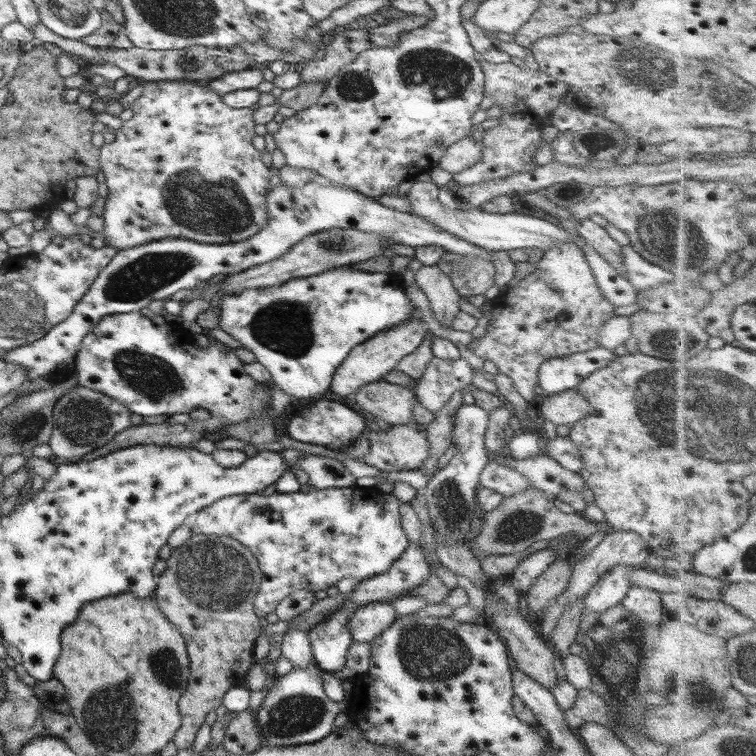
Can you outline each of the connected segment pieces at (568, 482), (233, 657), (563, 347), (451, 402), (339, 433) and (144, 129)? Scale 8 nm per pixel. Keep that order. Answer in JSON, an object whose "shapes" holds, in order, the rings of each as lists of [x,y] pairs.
{"shapes":[[[[505,450],[500,454],[488,454],[487,460],[505,465],[529,479],[529,484],[536,490],[555,497],[557,493],[565,490],[582,492],[585,480],[578,473],[571,472],[557,464],[555,460],[545,454],[537,454],[525,460],[512,458]]],[[[192,535],[164,561],[165,570],[151,598],[183,637],[188,657],[187,686],[178,700],[181,725],[171,740],[182,751],[192,746],[207,712],[222,704],[225,691],[239,685],[247,672],[263,670],[268,689],[277,682],[278,675],[271,660],[265,657],[256,662],[254,658],[255,638],[260,630],[252,600],[262,577],[253,554],[227,536]]],[[[561,244],[545,250],[536,269],[508,291],[493,299],[490,323],[481,339],[471,341],[467,348],[481,358],[495,364],[498,372],[511,378],[513,388],[529,402],[535,395],[533,388],[538,384],[536,377],[539,365],[551,357],[564,357],[576,352],[591,350],[599,345],[598,331],[601,326],[613,317],[614,306],[603,298],[595,277],[587,261],[583,258],[582,250],[575,244]]],[[[455,391],[449,400],[445,402],[445,406],[441,410],[434,413],[433,420],[425,427],[427,428],[427,442],[429,442],[429,455],[423,459],[421,467],[418,469],[425,474],[431,476],[437,468],[437,458],[451,446],[451,429],[453,429],[453,413],[459,405],[461,405],[461,395],[463,391]]],[[[317,398],[313,404],[298,410],[286,425],[287,435],[297,442],[319,444],[332,450],[349,448],[355,438],[365,430],[365,422],[359,412],[353,411],[347,405],[327,399]]],[[[156,81],[153,83],[143,82],[143,90],[140,96],[133,102],[131,111],[133,116],[123,122],[121,128],[114,130],[114,140],[110,143],[103,143],[99,147],[100,170],[105,176],[105,185],[108,194],[104,199],[104,211],[101,216],[103,220],[103,236],[106,245],[113,246],[117,250],[133,248],[153,242],[153,240],[163,240],[165,238],[181,238],[183,240],[193,240],[193,242],[203,244],[222,244],[238,243],[253,236],[259,228],[263,228],[267,221],[267,204],[265,204],[266,189],[269,185],[271,176],[267,166],[261,161],[261,152],[256,151],[251,145],[251,138],[255,124],[252,120],[250,108],[230,108],[223,104],[221,97],[209,90],[206,83],[191,83],[188,81]]]]}

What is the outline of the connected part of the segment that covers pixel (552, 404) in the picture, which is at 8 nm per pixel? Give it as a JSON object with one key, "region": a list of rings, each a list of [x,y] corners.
{"region":[[[576,389],[547,395],[540,406],[540,420],[549,420],[555,426],[571,424],[582,419],[591,410],[589,402]]]}

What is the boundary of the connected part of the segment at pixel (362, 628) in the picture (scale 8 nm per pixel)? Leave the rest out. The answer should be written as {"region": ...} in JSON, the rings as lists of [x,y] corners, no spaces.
{"region":[[[389,602],[367,603],[353,611],[347,621],[347,630],[356,643],[371,643],[396,618]]]}

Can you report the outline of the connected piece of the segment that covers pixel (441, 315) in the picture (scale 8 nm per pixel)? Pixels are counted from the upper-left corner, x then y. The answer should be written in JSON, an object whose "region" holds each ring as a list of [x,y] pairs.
{"region":[[[421,266],[414,272],[415,284],[425,294],[435,320],[443,327],[450,328],[459,311],[459,300],[451,281],[439,268]]]}

